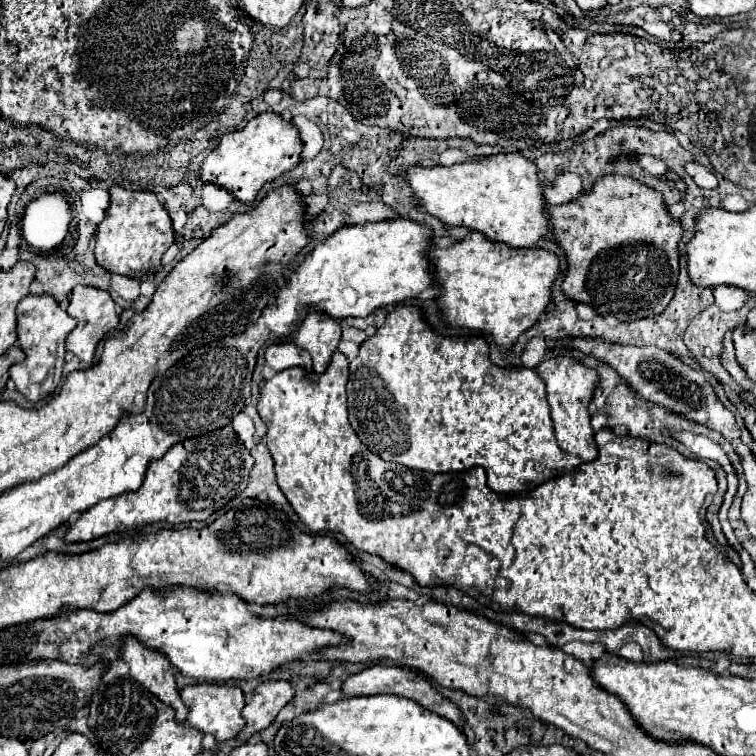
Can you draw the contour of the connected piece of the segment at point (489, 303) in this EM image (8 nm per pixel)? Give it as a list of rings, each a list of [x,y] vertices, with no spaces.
[[[480,232],[468,234],[462,242],[456,242],[454,246],[432,248],[430,260],[434,264],[436,282],[442,288],[438,304],[444,314],[444,320],[452,326],[474,328],[490,334],[500,352],[510,352],[518,336],[530,330],[546,312],[546,308],[552,302],[552,286],[560,272],[560,260],[556,254],[540,248],[510,248],[508,244],[486,240]]]

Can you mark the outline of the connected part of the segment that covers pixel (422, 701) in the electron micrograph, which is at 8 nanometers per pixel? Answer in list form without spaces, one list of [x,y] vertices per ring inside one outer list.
[[[370,666],[366,668],[364,672],[360,674],[354,674],[350,676],[344,686],[344,696],[346,698],[352,698],[352,696],[374,696],[374,694],[394,694],[394,696],[404,696],[404,698],[410,698],[410,700],[416,700],[420,706],[424,706],[426,710],[438,714],[438,716],[444,716],[446,720],[450,720],[456,728],[464,730],[464,714],[460,710],[460,706],[456,702],[452,702],[450,698],[442,696],[426,676],[422,676],[420,672],[414,672],[414,670],[406,670],[406,668],[398,668],[398,666]]]

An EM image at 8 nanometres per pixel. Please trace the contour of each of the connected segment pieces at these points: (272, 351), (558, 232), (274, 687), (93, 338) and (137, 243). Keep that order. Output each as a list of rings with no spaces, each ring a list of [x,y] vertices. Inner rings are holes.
[[[278,342],[266,348],[266,364],[274,368],[276,372],[292,366],[304,366],[306,370],[312,370],[312,360],[310,354],[302,348],[298,348],[294,342]]]
[[[602,176],[590,192],[568,204],[548,206],[548,212],[554,240],[568,256],[564,294],[620,322],[664,312],[678,282],[682,224],[670,216],[660,192],[634,178]]]
[[[270,680],[258,684],[254,690],[254,696],[246,706],[242,708],[242,716],[246,720],[246,726],[238,734],[238,742],[246,742],[252,734],[264,730],[272,724],[272,720],[278,716],[278,712],[292,700],[294,690],[286,680]]]
[[[76,286],[72,290],[72,296],[70,296],[70,306],[68,306],[68,314],[72,318],[76,318],[78,326],[68,334],[66,338],[66,348],[70,352],[74,352],[80,360],[84,360],[86,364],[92,364],[92,358],[94,358],[94,352],[96,352],[96,346],[98,342],[118,326],[118,314],[116,314],[116,304],[110,296],[110,292],[106,290],[98,290],[98,288],[92,288],[92,286]]]
[[[120,186],[110,188],[110,206],[106,218],[98,226],[96,234],[96,262],[114,274],[128,278],[142,278],[158,270],[164,252],[174,244],[174,230],[170,226],[170,216],[164,206],[156,200],[154,192],[132,192]]]

